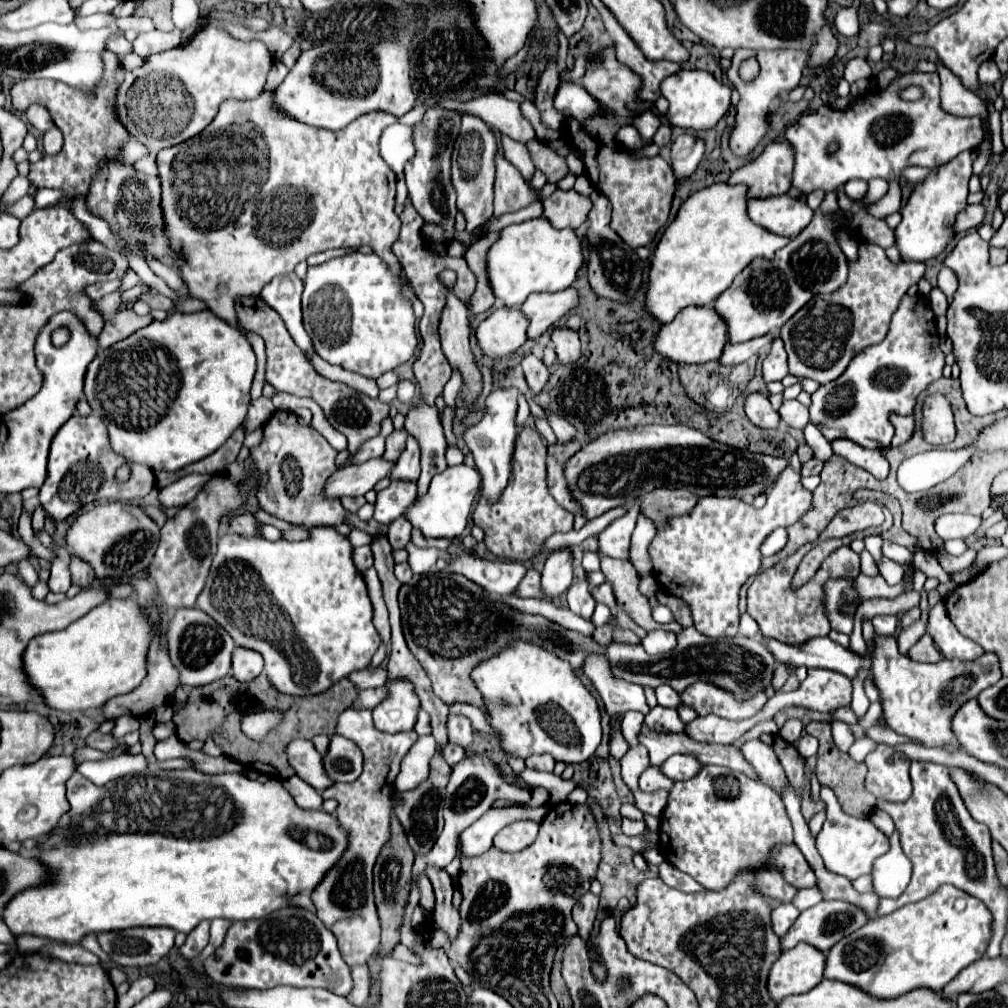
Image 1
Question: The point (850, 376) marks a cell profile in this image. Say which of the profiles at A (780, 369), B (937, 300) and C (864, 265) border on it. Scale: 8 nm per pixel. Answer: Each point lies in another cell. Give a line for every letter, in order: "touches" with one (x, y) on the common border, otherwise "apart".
A: apart
B: touches (931, 309)
C: touches (867, 347)

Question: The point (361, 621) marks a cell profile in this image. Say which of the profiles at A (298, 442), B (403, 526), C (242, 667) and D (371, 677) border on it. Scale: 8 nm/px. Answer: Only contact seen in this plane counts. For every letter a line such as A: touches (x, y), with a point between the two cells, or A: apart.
A: touches (320, 526)
B: apart
C: touches (257, 652)
D: touches (356, 670)

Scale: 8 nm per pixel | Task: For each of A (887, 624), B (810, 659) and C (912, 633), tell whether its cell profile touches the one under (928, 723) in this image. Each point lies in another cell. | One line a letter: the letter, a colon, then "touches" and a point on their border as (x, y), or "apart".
A: touches (885, 637)
B: touches (871, 668)
C: touches (898, 647)

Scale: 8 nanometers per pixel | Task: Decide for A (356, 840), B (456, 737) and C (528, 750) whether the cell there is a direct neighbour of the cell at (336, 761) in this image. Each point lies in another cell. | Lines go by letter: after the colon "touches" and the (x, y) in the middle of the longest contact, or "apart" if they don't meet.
A: touches (362, 757)
B: apart
C: apart

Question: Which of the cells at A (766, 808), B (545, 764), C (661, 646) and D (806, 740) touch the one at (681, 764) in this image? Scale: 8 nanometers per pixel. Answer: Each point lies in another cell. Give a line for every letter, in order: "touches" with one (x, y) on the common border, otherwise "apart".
A: touches (688, 778)
B: apart
C: apart
D: apart

